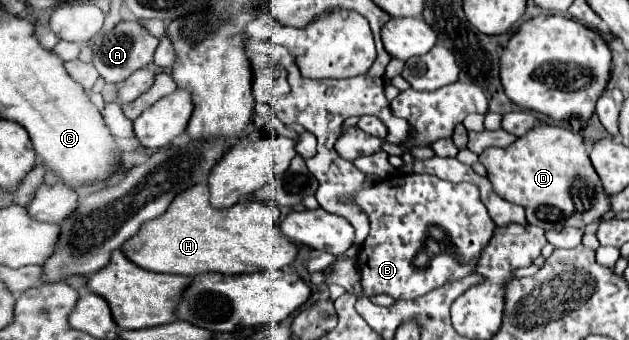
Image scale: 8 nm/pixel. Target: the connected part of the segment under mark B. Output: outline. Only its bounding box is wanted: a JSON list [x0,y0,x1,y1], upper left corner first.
[356,174,496,300]

